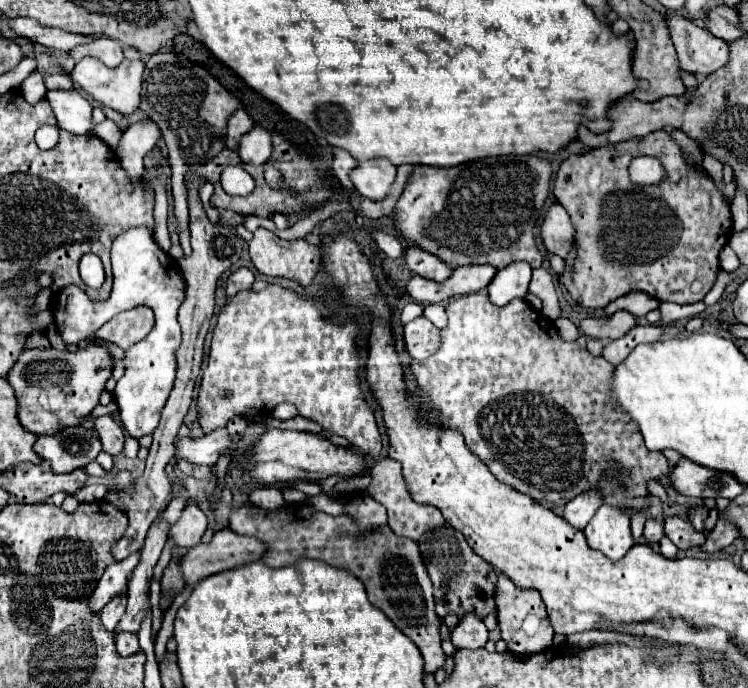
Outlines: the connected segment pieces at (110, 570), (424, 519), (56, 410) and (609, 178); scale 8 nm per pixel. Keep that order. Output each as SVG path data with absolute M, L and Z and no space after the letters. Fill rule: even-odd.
M120 562L108 566L92 594L92 600L90 600L90 608L94 612L100 612L104 608L104 604L108 604L114 596L120 596L128 590L128 578L122 574L122 568L120 568Z
M384 458L384 460L376 462L376 466L372 466L372 484L368 486L368 492L388 510L388 524L398 536L418 540L424 532L430 532L432 528L444 524L444 516L440 514L440 510L436 506L418 504L412 500L410 490L404 482L404 476L402 476L402 464L396 460Z
M90 344L86 348L80 348L76 352L70 350L28 350L22 352L22 356L18 358L18 366L14 366L10 370L10 374L6 376L6 380L10 382L10 386L16 392L16 402L18 402L18 420L20 424L32 432L32 434L56 434L62 428L68 426L78 426L80 418L90 414L94 410L94 406L100 400L100 392L104 390L106 380L112 374L112 358L108 354L108 350L100 344Z
M656 130L642 138L632 138L566 158L556 174L554 196L566 208L576 228L576 242L568 258L568 272L560 276L560 282L578 304L586 308L606 308L612 300L634 290L646 292L656 300L692 304L704 298L714 286L720 272L718 256L732 234L730 202L708 172L700 172L686 160L686 154L670 132ZM638 154L658 156L666 168L666 180L646 188L628 186L628 164Z

